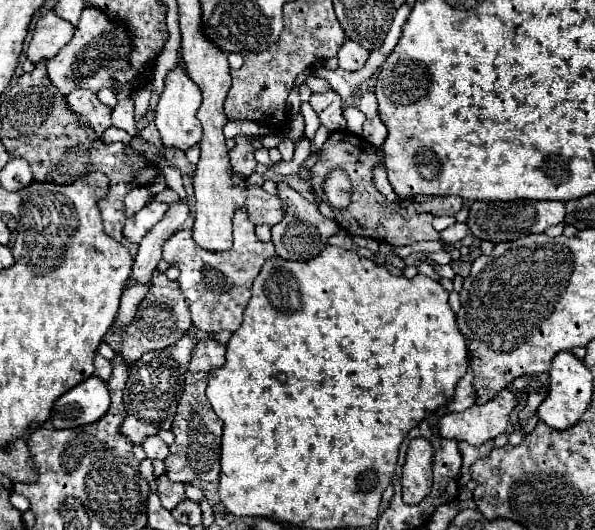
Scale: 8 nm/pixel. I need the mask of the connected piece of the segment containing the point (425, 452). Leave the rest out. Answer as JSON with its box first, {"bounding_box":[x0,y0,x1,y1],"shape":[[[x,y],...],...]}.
{"bounding_box":[401,438,433,504],"shape":[[[425,438],[411,440],[401,476],[403,500],[407,504],[419,504],[429,494],[429,488],[433,484],[431,462],[433,462],[433,446],[429,444],[429,440]]]}

